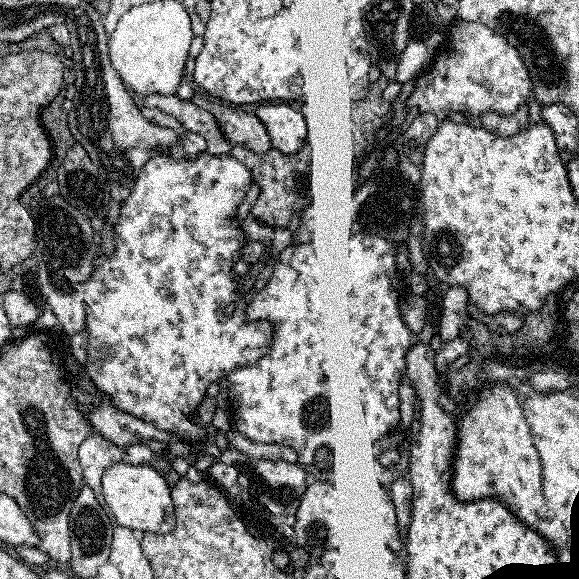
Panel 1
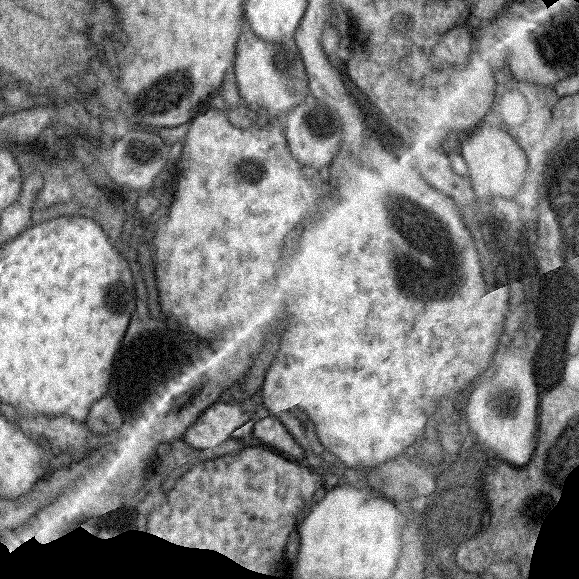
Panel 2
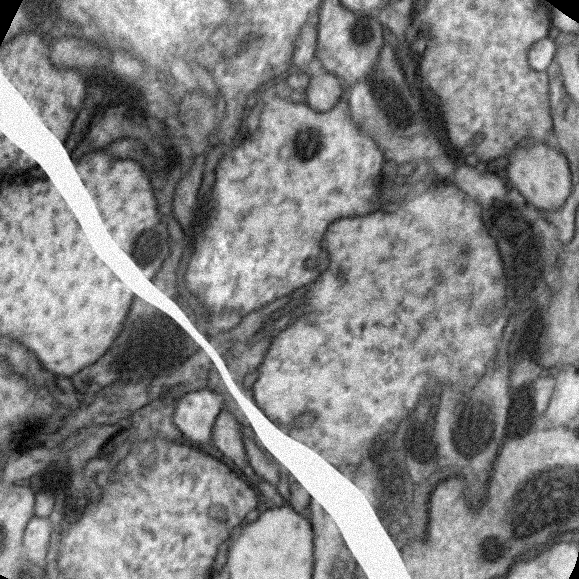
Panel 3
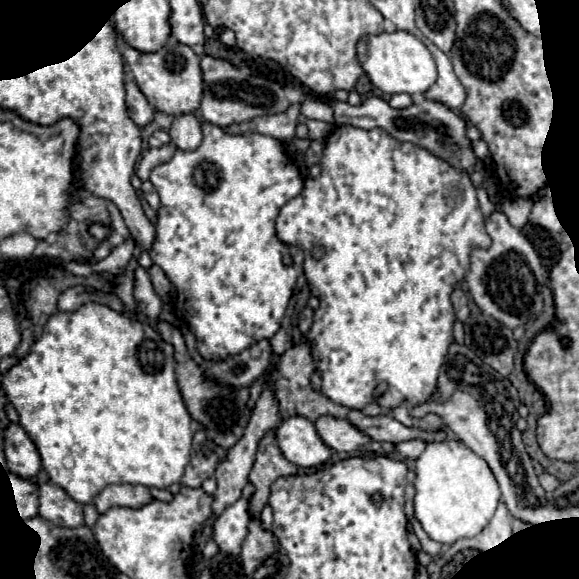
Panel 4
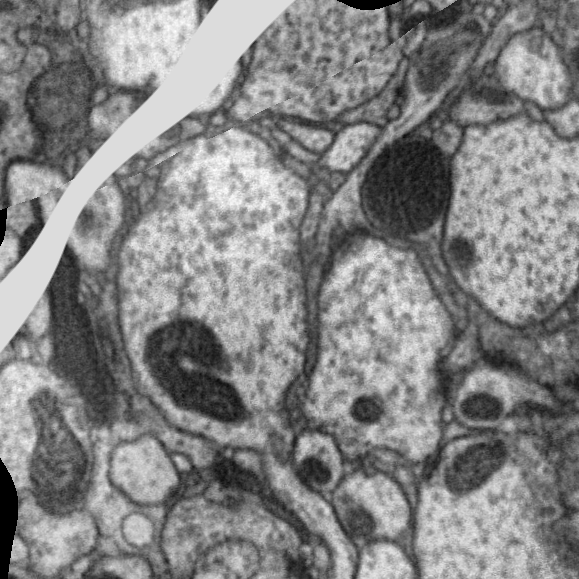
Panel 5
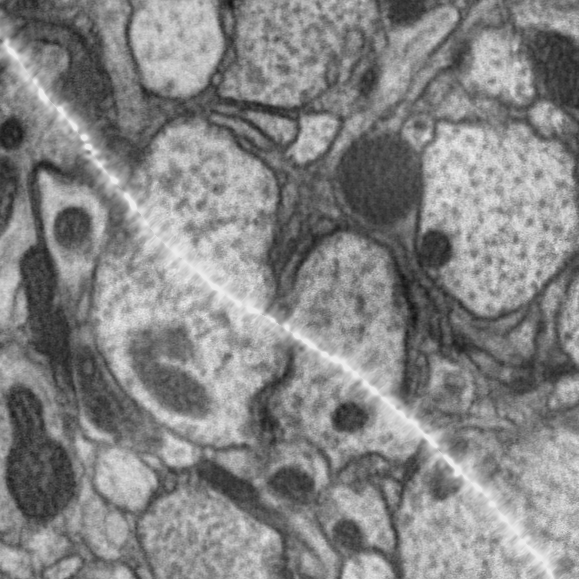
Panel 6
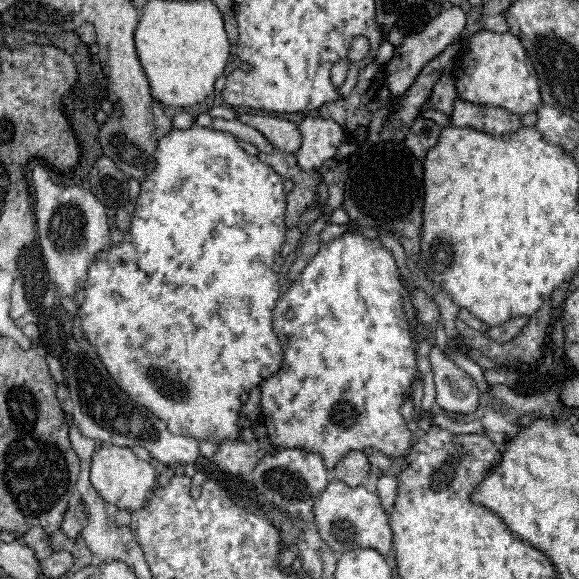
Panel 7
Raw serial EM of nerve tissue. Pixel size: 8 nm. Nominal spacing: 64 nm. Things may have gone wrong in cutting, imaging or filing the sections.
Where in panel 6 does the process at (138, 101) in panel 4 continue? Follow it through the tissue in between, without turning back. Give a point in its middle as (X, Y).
(392, 490)

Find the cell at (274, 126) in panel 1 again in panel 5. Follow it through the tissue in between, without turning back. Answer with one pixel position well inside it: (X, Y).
(352, 144)

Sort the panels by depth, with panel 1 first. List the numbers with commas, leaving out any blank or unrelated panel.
1, 4, 3, 7, 6, 2, 5

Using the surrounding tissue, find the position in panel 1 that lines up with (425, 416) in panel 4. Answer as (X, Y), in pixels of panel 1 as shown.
(162, 125)

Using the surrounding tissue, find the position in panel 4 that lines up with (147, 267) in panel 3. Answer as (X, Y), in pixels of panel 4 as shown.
(164, 372)

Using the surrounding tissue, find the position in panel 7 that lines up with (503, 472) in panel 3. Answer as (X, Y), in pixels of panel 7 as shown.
(23, 209)

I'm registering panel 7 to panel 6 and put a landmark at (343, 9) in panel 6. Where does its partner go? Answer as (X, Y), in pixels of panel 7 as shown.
(349, 14)

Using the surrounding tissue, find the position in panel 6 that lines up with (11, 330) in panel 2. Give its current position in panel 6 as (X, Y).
(529, 190)

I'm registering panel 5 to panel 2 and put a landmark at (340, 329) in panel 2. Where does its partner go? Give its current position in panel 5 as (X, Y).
(247, 269)

